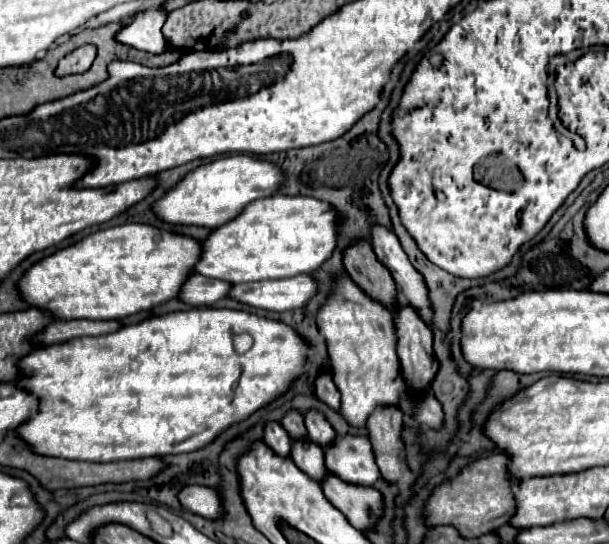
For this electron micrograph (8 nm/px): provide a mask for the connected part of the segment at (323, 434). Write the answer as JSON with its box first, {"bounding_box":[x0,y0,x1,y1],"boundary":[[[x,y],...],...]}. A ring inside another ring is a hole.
{"bounding_box":[304,408,336,448],"boundary":[[[316,408],[308,410],[304,414],[304,422],[306,422],[306,430],[308,430],[310,440],[316,442],[316,444],[320,444],[322,448],[328,446],[336,438],[334,428],[330,426],[330,422],[326,420],[326,416],[320,410],[316,410]]]}

